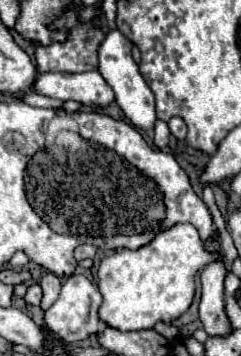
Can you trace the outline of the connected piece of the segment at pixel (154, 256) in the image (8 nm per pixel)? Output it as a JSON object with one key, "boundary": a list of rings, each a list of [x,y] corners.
{"boundary":[[[176,223],[138,249],[114,251],[104,257],[98,269],[98,287],[102,293],[100,319],[122,331],[152,329],[156,321],[170,323],[190,307],[196,273],[218,257],[216,251],[206,249],[192,223]]]}

